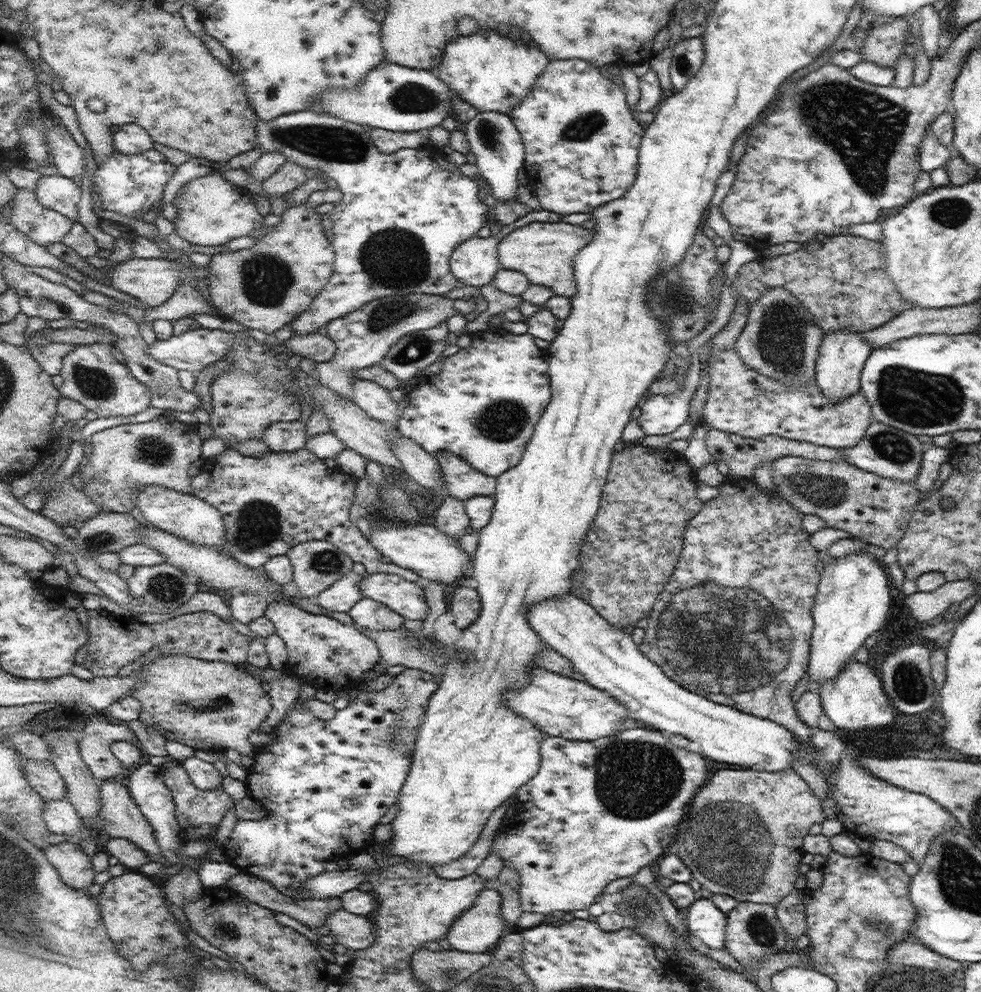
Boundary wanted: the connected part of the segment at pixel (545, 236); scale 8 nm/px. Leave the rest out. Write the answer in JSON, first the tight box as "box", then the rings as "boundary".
{"box":[497,222,595,298],"boundary":[[[531,222],[523,228],[509,232],[497,244],[497,262],[501,270],[523,272],[529,284],[547,286],[555,292],[555,296],[571,298],[575,294],[575,280],[573,280],[573,258],[579,250],[583,250],[595,236],[593,230],[585,230],[581,226],[571,226],[563,222]]]}

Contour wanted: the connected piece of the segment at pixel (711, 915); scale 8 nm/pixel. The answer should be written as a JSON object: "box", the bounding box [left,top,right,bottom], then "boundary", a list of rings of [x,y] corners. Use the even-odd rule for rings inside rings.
{"box":[685,896,725,950],"boundary":[[[697,896],[685,914],[689,922],[687,936],[695,936],[709,948],[725,950],[725,914],[711,900]]]}

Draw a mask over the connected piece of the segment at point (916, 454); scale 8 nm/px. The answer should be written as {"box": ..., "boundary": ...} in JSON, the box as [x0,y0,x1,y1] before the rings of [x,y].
{"box":[839,418,923,484],"boundary":[[[871,418],[867,432],[857,446],[845,448],[839,452],[843,456],[843,462],[847,462],[847,464],[853,464],[857,468],[863,468],[863,470],[873,472],[873,474],[883,476],[883,478],[893,478],[893,480],[911,482],[911,484],[915,482],[915,478],[921,470],[921,456],[923,456],[921,454],[921,442],[913,434],[885,426],[885,424],[877,422],[875,418]]]}

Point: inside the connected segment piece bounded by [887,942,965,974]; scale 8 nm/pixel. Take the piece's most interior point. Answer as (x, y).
(912, 954)

